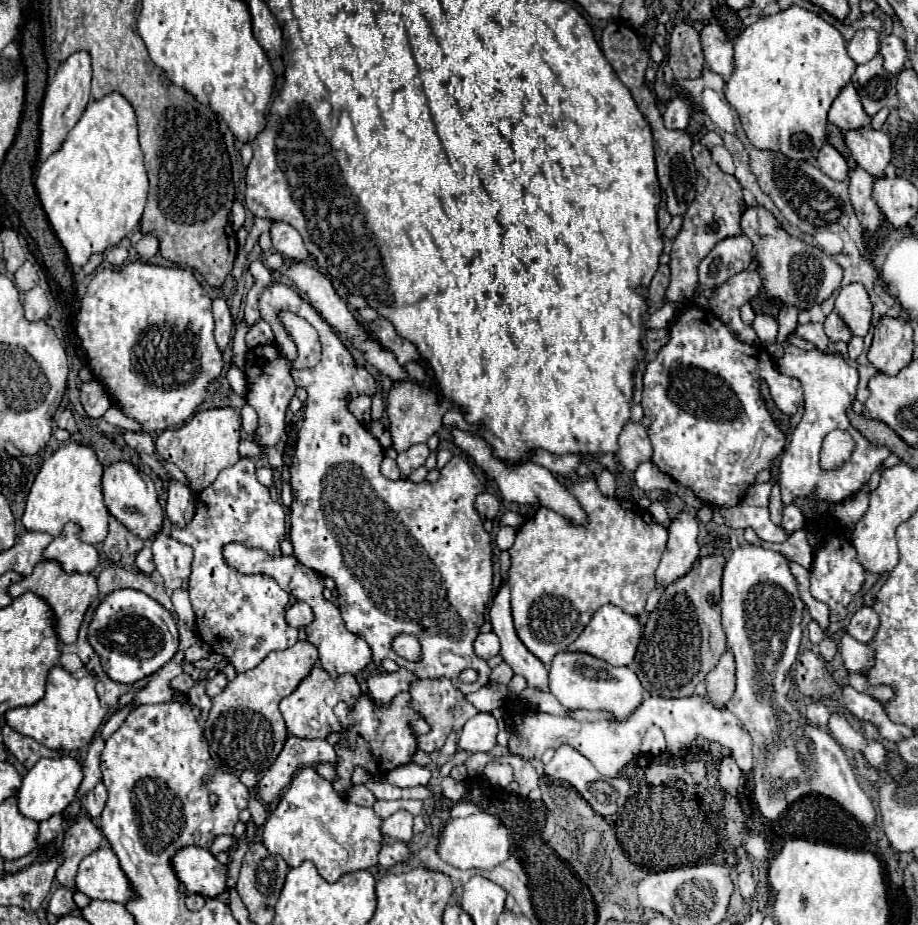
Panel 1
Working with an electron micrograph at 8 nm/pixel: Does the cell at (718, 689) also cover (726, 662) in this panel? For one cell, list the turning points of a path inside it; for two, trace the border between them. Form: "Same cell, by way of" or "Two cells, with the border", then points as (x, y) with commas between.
Same cell, by way of (721, 675)

